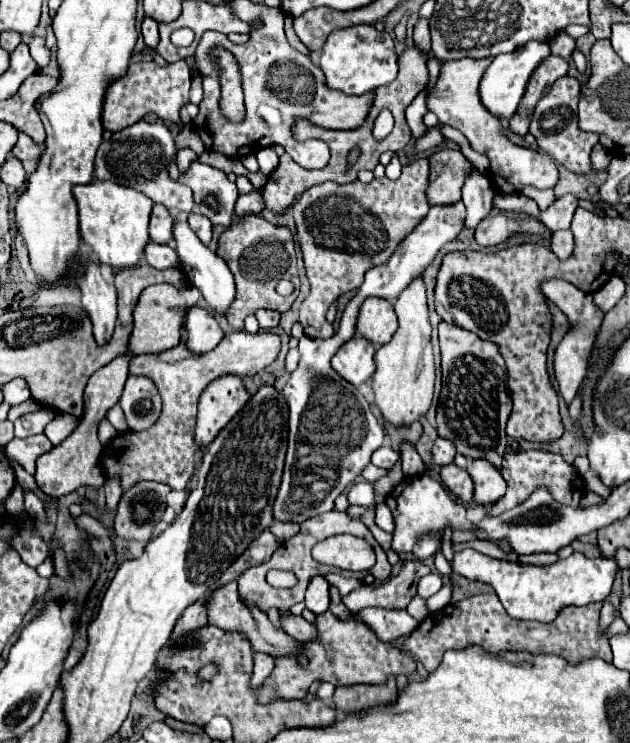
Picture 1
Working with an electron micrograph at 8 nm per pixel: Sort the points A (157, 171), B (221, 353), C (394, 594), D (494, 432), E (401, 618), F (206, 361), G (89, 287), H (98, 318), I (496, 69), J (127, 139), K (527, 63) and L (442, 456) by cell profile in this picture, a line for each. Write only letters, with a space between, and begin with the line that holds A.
A J
B F
C
D
E
G H
I K
L

